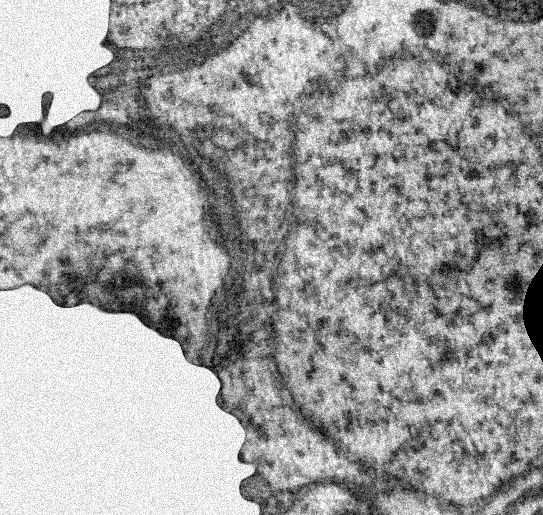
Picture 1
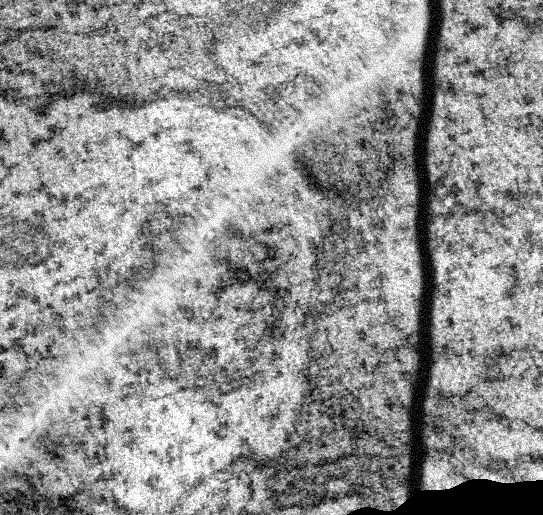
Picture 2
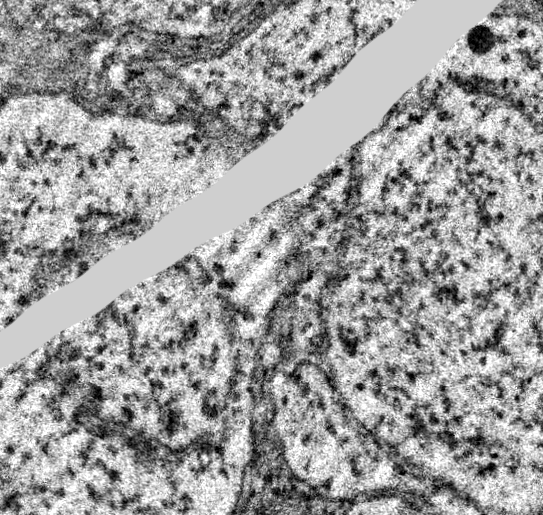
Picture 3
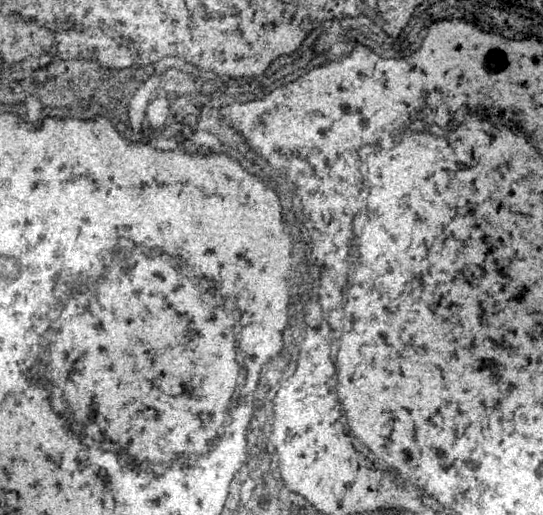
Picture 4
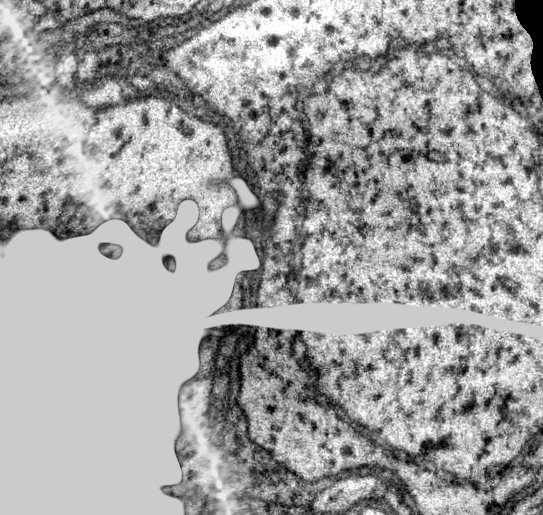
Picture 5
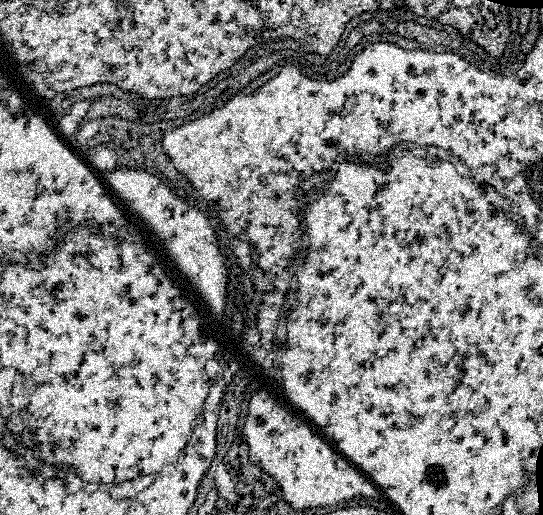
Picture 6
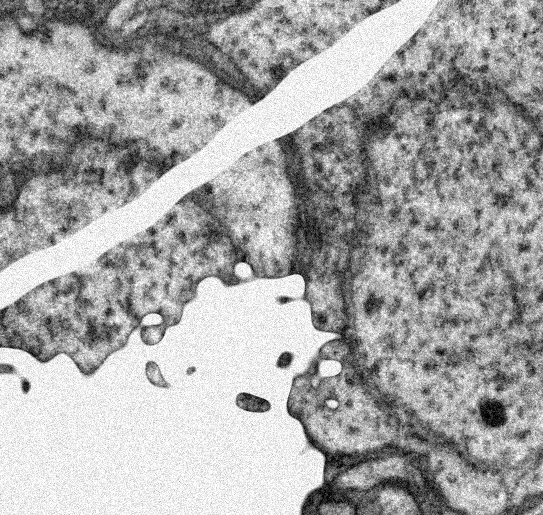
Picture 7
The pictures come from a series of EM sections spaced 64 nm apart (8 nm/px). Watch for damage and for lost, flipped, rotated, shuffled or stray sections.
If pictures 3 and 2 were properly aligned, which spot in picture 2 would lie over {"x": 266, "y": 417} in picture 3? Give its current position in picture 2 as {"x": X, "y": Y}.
{"x": 320, "y": 351}

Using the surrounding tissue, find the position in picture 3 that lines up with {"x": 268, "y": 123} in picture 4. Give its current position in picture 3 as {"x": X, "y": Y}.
{"x": 229, "y": 81}

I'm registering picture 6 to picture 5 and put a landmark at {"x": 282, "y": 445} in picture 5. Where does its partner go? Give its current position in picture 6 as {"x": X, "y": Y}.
{"x": 276, "y": 475}

